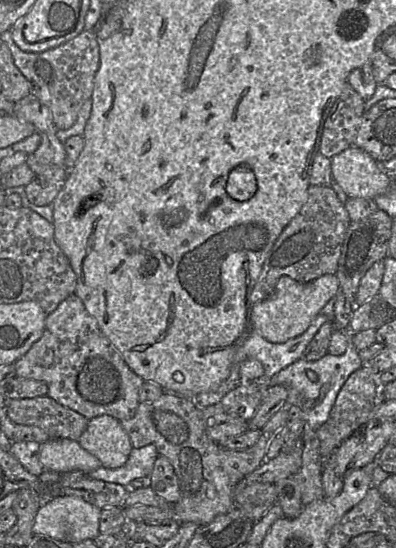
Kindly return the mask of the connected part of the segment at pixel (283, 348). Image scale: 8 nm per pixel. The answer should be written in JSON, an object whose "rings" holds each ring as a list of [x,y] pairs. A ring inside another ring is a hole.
{"rings":[[[319,314],[304,333],[284,343],[269,342],[263,338],[256,329],[252,328],[237,349],[230,375],[224,384],[240,383],[239,366],[243,361],[247,359],[256,359],[260,361],[265,370],[264,375],[254,381],[243,382],[243,384],[256,383],[268,384],[269,386],[284,385],[288,389],[288,405],[297,405],[299,407],[301,400],[306,399],[310,401],[310,409],[307,411],[306,423],[311,429],[317,431],[328,420],[337,395],[349,376],[363,366],[358,350],[352,342],[352,336],[354,334],[351,334],[348,329],[341,330],[348,333],[347,348],[341,356],[334,356],[327,353],[317,361],[306,361],[302,358],[308,344],[321,326],[328,320],[329,318],[327,316]],[[322,386],[328,386],[328,391],[323,399],[318,402]]]}

